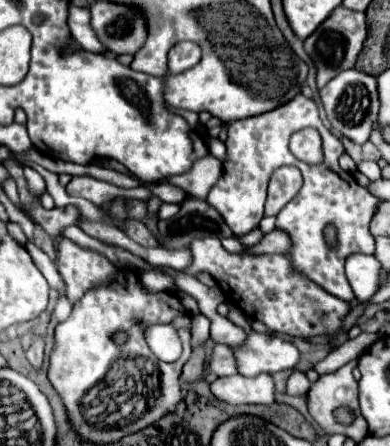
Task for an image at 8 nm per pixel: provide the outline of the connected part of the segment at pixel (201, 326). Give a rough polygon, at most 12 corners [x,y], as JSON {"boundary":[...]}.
{"boundary":[[203,314],[192,318],[192,349],[210,336],[210,321]]}

